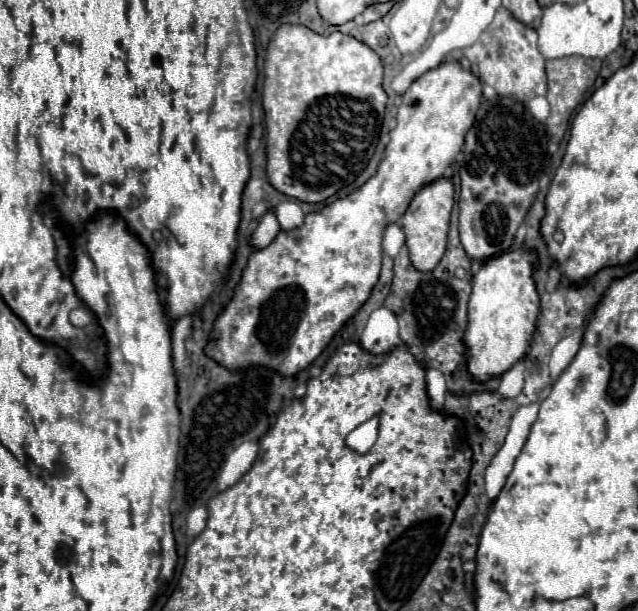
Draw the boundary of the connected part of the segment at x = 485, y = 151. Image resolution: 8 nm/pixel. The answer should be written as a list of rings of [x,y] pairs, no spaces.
[[[497,97],[493,101],[483,101],[479,111],[477,111],[477,119],[473,123],[473,127],[469,129],[469,133],[465,135],[465,145],[463,145],[463,153],[465,153],[465,165],[459,169],[459,177],[461,177],[461,193],[459,193],[459,235],[461,235],[461,245],[465,247],[465,253],[469,255],[471,261],[477,261],[477,263],[485,263],[485,259],[489,259],[489,255],[501,255],[501,251],[509,251],[515,243],[515,233],[519,229],[519,225],[523,223],[525,215],[527,215],[527,209],[531,205],[531,201],[535,199],[537,191],[539,191],[539,177],[543,175],[545,167],[549,165],[551,157],[549,157],[549,151],[547,151],[547,129],[543,123],[535,121],[523,103],[517,103],[509,97]]]

